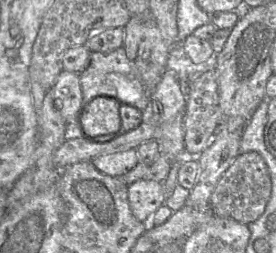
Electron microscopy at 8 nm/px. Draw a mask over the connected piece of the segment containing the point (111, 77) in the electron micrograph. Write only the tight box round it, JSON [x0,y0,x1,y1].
[80,46,150,111]

